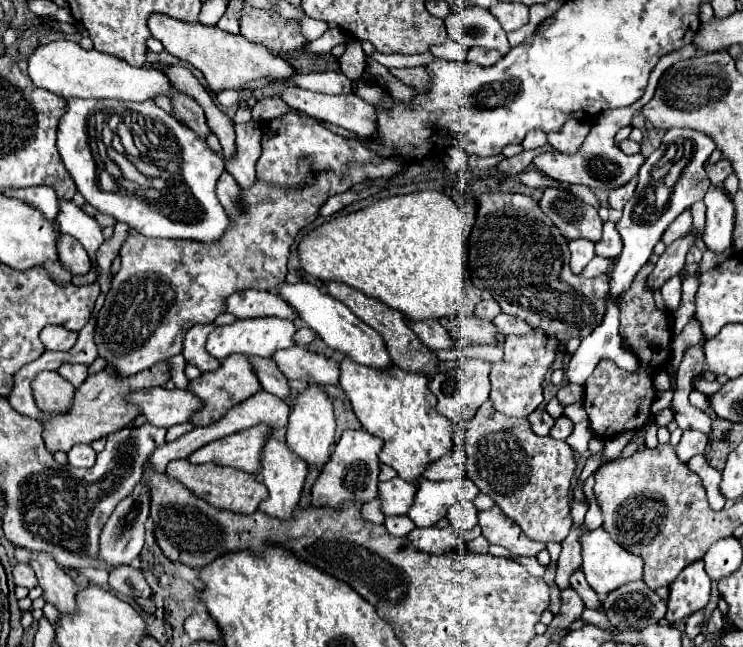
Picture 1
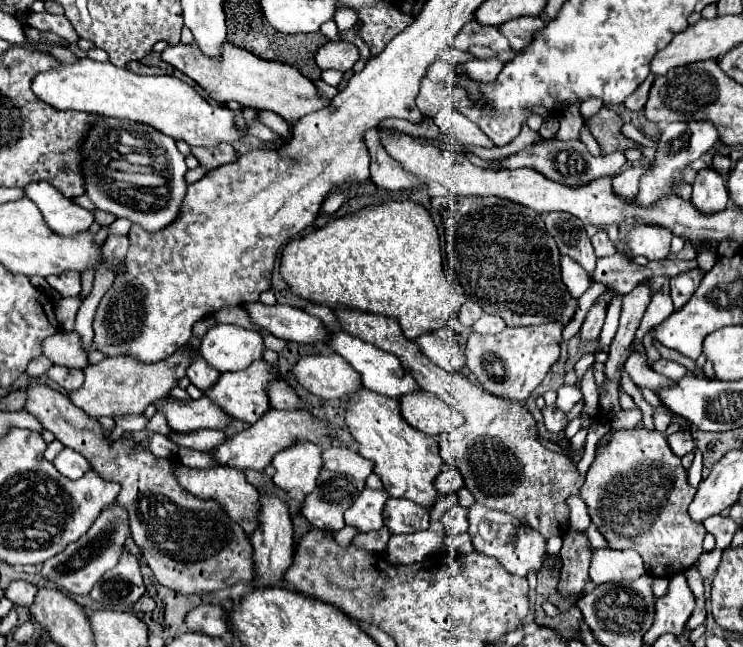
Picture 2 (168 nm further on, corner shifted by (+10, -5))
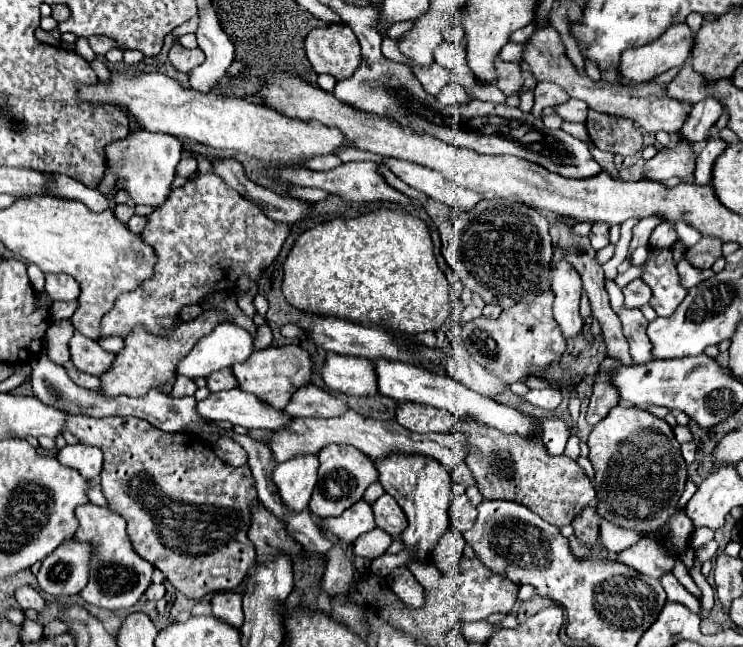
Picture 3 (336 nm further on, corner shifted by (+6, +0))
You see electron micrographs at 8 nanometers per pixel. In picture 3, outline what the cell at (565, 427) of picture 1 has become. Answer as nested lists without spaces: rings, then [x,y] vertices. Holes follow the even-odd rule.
[[[548,388],[548,390],[530,390],[528,394],[524,394],[524,398],[534,404],[540,406],[544,410],[556,410],[562,402],[562,392],[560,388]]]

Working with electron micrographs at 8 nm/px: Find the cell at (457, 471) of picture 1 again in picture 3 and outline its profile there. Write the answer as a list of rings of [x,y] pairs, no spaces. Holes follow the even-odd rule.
[[[462,462],[462,464],[458,464],[454,470],[452,470],[452,480],[454,482],[458,482],[458,484],[462,484],[464,488],[468,488],[468,486],[472,486],[472,484],[476,484],[474,482],[474,478],[472,478],[472,472],[468,470],[468,466]]]

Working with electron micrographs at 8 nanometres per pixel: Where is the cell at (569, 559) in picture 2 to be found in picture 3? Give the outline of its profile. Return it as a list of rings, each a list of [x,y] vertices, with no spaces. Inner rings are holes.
[[[590,504],[586,506],[574,520],[572,520],[572,528],[574,528],[574,536],[584,544],[590,546],[598,540],[598,526],[600,526],[600,516],[596,514],[596,506]]]

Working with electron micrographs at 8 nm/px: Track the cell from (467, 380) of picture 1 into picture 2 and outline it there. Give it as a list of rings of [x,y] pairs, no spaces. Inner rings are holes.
[[[426,391],[404,395],[400,399],[400,413],[410,427],[430,437],[452,431],[464,423],[464,417],[458,411]]]

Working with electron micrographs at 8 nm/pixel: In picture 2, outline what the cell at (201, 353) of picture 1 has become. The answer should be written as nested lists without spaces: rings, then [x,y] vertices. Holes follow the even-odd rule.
[[[198,355],[198,357],[194,357],[192,365],[188,367],[188,377],[190,377],[192,385],[196,385],[200,391],[206,393],[206,391],[208,391],[208,389],[218,381],[220,373],[218,373],[216,369],[208,367],[206,361]]]

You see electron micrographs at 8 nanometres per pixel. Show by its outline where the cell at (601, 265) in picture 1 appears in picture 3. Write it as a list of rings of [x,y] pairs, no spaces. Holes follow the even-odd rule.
[[[702,238],[694,248],[686,250],[686,260],[696,268],[710,268],[722,256],[722,242],[714,238]]]

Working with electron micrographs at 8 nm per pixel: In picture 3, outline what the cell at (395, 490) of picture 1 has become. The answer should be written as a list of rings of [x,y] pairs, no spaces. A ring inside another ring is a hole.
[[[358,500],[342,516],[338,516],[334,520],[324,520],[324,526],[336,538],[346,540],[346,542],[352,544],[360,534],[366,534],[366,532],[370,532],[370,530],[376,528],[372,504],[368,504],[366,500]]]

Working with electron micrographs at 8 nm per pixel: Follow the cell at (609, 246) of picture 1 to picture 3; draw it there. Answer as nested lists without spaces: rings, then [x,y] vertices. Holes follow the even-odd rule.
[[[594,224],[592,232],[590,232],[590,244],[594,250],[600,250],[604,246],[610,244],[610,236],[608,236],[608,224]]]

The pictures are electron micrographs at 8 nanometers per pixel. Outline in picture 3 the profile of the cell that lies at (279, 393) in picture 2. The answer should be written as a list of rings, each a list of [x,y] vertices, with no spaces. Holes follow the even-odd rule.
[[[304,384],[294,392],[292,400],[286,404],[284,412],[288,416],[320,416],[320,418],[330,418],[330,416],[340,416],[340,412],[348,410],[348,406],[340,400],[334,398],[330,392],[314,386],[314,384]]]

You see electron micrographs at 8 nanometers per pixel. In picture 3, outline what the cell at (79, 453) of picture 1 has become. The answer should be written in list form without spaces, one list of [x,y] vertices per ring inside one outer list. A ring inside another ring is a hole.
[[[84,444],[64,446],[58,452],[58,460],[66,464],[66,468],[78,470],[88,480],[92,480],[102,472],[102,452],[94,446],[84,446]]]

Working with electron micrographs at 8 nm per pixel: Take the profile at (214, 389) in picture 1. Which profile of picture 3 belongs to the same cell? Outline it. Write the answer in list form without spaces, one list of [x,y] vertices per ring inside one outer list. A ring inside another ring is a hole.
[[[288,344],[282,348],[266,348],[266,350],[256,350],[254,356],[250,356],[250,360],[234,364],[232,372],[238,380],[238,388],[254,394],[258,400],[262,400],[264,404],[282,410],[290,396],[298,390],[298,386],[304,386],[310,382],[310,374],[312,374],[312,362],[310,356],[304,348]]]

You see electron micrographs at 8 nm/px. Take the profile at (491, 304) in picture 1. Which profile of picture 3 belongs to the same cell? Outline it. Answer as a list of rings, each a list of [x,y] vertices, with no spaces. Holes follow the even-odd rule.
[[[472,294],[472,300],[464,306],[462,310],[462,320],[468,322],[468,320],[474,320],[478,316],[482,316],[482,310],[484,310],[484,300],[478,296],[478,294]]]

